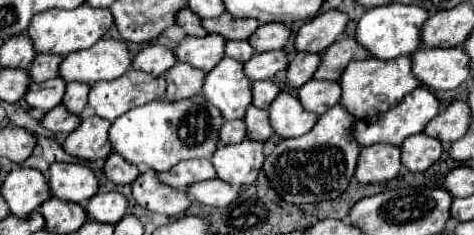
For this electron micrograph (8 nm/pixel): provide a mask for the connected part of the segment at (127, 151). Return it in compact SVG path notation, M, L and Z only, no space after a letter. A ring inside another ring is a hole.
M194 95L178 103L150 101L148 105L130 109L118 117L108 131L108 141L112 151L120 153L128 163L138 167L144 165L154 171L168 171L178 161L210 157L218 147L218 129L222 123L224 119L220 111L202 95Z

